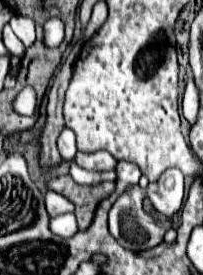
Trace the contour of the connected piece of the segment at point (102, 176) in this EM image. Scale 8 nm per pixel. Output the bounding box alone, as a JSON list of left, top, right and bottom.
[69,161,117,185]

